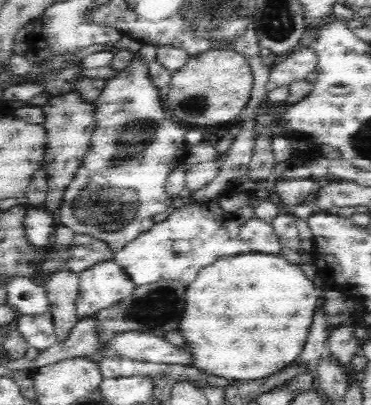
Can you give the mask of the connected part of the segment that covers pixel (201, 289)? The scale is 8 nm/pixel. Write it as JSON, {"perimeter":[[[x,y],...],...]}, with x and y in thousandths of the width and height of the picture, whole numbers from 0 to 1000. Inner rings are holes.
{"perimeter":[[[671,617],[550,659],[499,733],[485,820],[515,854],[520,901],[544,919],[647,941],[717,933],[798,889],[871,741],[809,652]]]}

